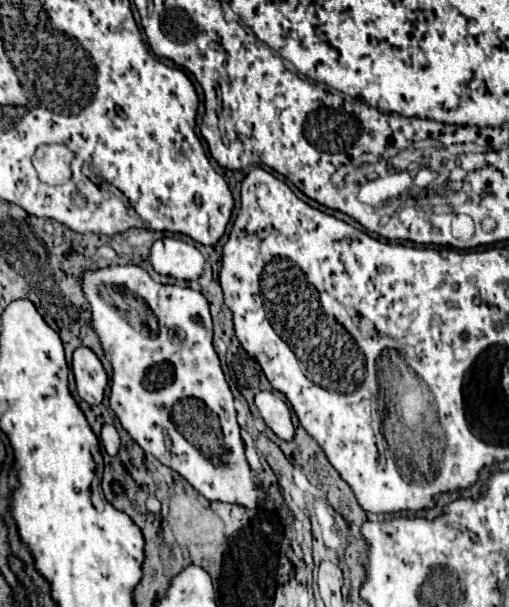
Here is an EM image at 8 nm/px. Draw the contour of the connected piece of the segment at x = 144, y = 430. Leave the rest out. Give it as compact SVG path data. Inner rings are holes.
M111 266L95 272L85 272L83 292L93 310L93 328L99 334L105 356L113 366L111 408L121 420L123 428L131 434L131 438L159 462L179 472L207 500L259 508L265 500L265 492L255 484L249 462L245 458L245 444L239 434L233 392L225 380L219 356L213 348L211 316L205 296L193 288L153 282L151 276L139 266ZM101 285L127 288L129 292L141 296L153 310L159 322L159 332L155 336L143 336L141 332L131 328L127 320L119 316L117 308L105 304L105 300L99 296Z

